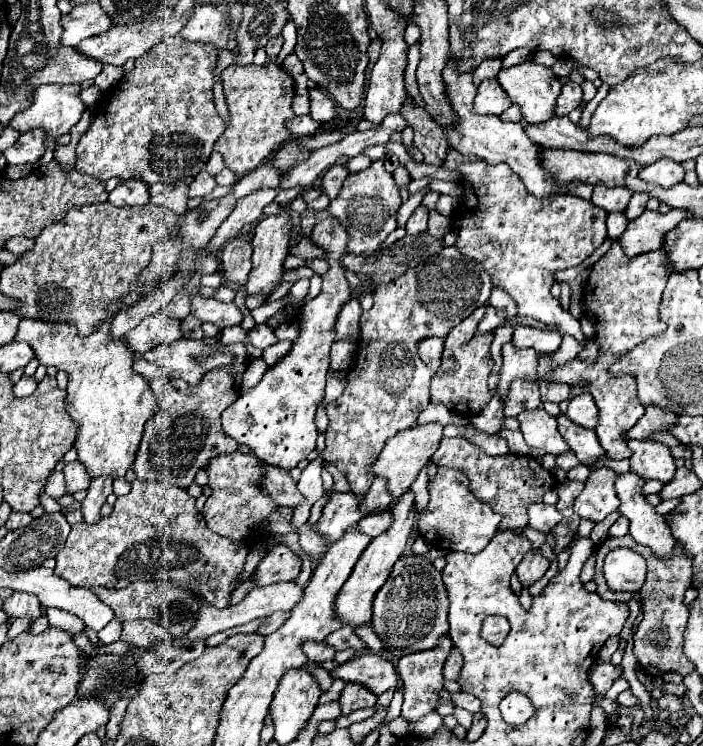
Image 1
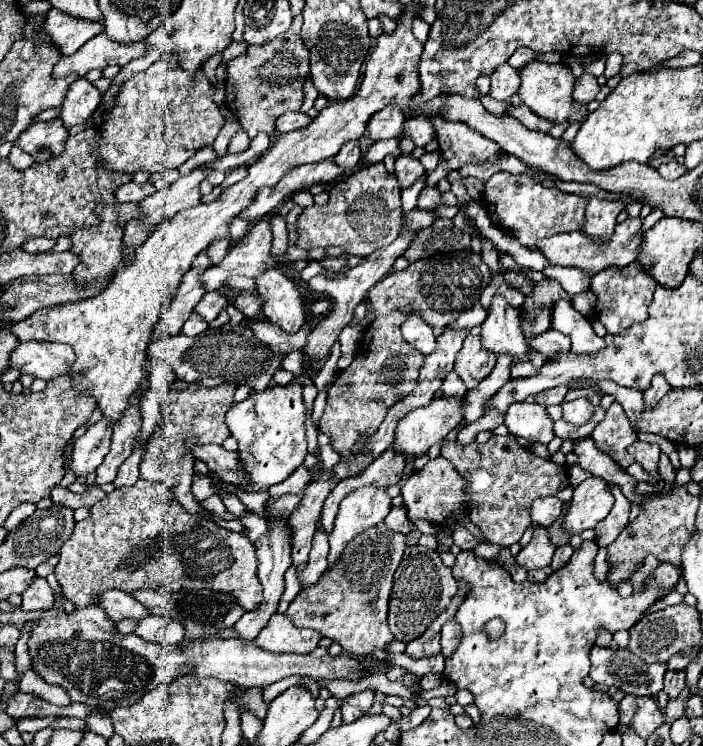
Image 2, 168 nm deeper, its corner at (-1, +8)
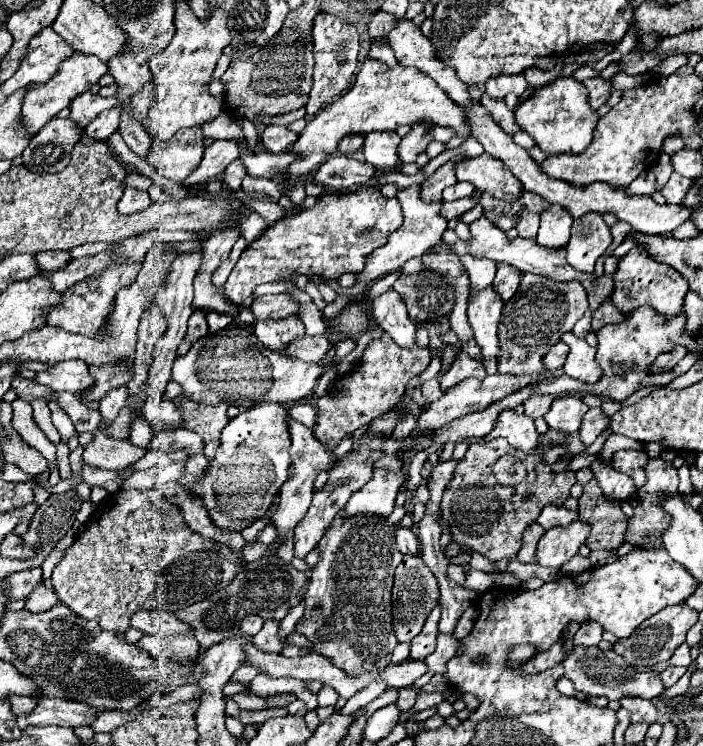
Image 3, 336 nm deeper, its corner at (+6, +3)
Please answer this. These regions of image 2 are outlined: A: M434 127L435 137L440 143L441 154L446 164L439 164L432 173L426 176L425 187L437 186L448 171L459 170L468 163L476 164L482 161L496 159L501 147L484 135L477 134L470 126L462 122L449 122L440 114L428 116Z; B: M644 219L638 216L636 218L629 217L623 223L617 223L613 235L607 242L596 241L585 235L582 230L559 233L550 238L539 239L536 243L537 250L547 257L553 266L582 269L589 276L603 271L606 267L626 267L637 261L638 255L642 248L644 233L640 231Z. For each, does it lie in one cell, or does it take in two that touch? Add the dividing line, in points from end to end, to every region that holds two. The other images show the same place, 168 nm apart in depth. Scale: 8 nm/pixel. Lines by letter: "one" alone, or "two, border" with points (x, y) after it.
A: one
B: one

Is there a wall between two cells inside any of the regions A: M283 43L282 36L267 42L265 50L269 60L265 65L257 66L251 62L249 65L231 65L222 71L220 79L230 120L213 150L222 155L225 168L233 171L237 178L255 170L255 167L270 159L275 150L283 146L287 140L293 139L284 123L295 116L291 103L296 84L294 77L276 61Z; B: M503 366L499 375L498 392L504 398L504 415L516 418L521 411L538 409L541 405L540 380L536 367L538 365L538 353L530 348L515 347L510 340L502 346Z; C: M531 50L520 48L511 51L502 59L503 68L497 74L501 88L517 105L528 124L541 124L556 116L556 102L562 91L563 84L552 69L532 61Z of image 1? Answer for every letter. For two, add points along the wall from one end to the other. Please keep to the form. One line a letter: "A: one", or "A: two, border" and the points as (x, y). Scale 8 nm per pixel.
A: one
B: two, border (537, 378), (527, 376), (514, 378), (508, 385), (504, 397)
C: two, border (531, 60), (528, 59), (503, 68)

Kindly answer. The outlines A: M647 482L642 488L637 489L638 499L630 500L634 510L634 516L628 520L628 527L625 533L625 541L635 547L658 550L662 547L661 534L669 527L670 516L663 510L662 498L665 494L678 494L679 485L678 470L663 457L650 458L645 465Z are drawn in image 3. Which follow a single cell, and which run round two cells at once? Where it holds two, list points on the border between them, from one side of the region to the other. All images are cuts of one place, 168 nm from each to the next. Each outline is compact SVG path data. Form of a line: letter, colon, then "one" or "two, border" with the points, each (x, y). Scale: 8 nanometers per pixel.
A: one

